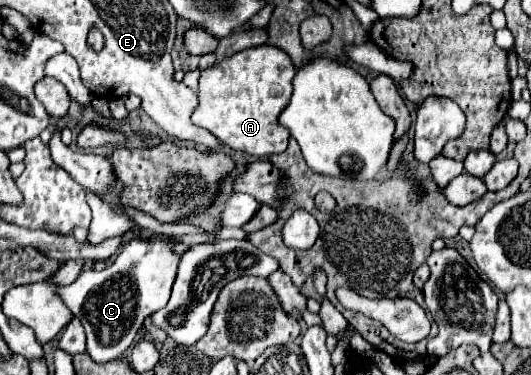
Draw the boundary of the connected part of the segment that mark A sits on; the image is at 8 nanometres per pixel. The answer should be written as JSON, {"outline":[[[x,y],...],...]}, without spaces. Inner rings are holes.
{"outline":[[[269,43],[225,57],[221,63],[201,69],[199,93],[197,93],[199,105],[193,111],[193,123],[211,131],[223,145],[235,151],[245,151],[247,155],[255,155],[255,157],[271,157],[275,153],[283,153],[287,149],[289,131],[279,125],[277,117],[279,117],[279,111],[283,111],[283,107],[287,105],[287,99],[291,97],[293,77],[295,77],[295,65],[291,57],[279,47]]]}

